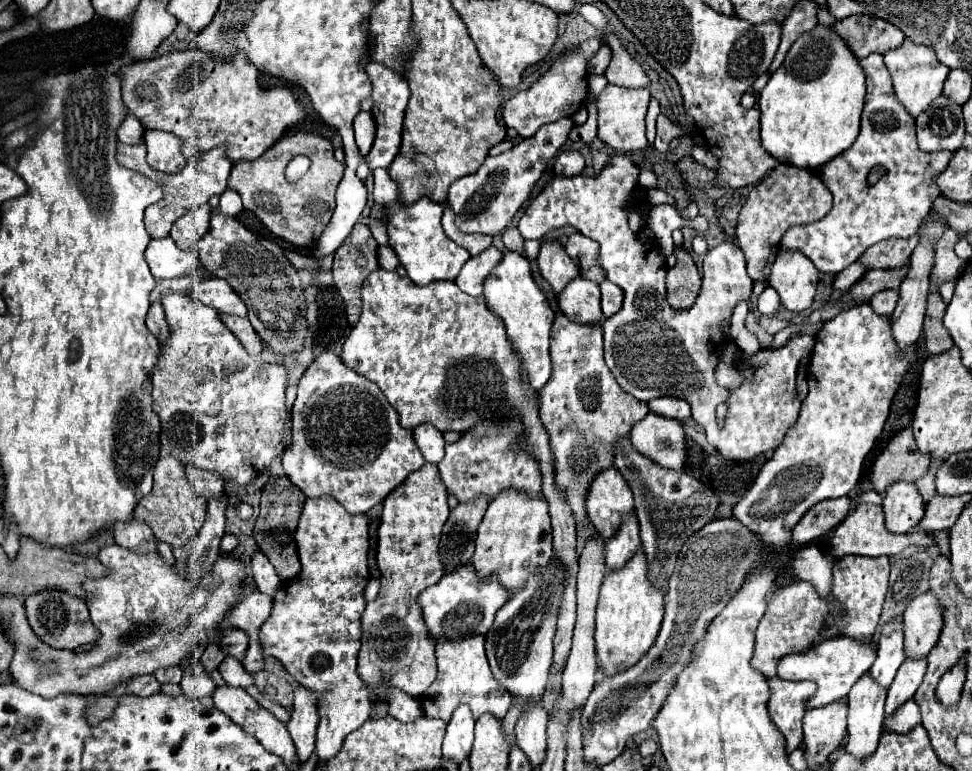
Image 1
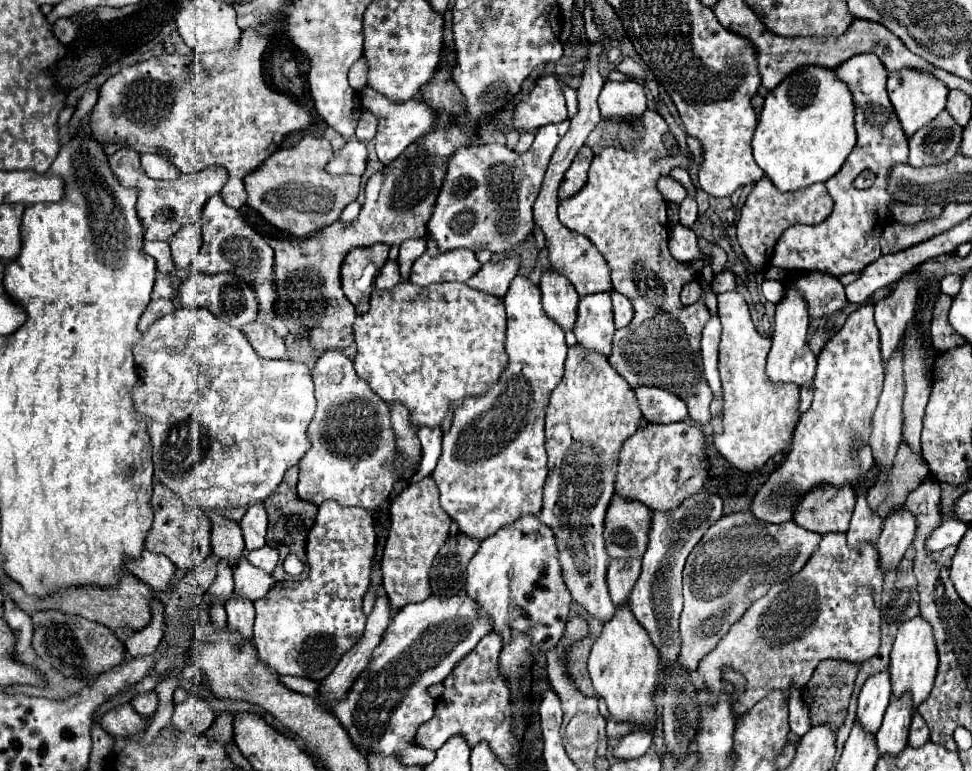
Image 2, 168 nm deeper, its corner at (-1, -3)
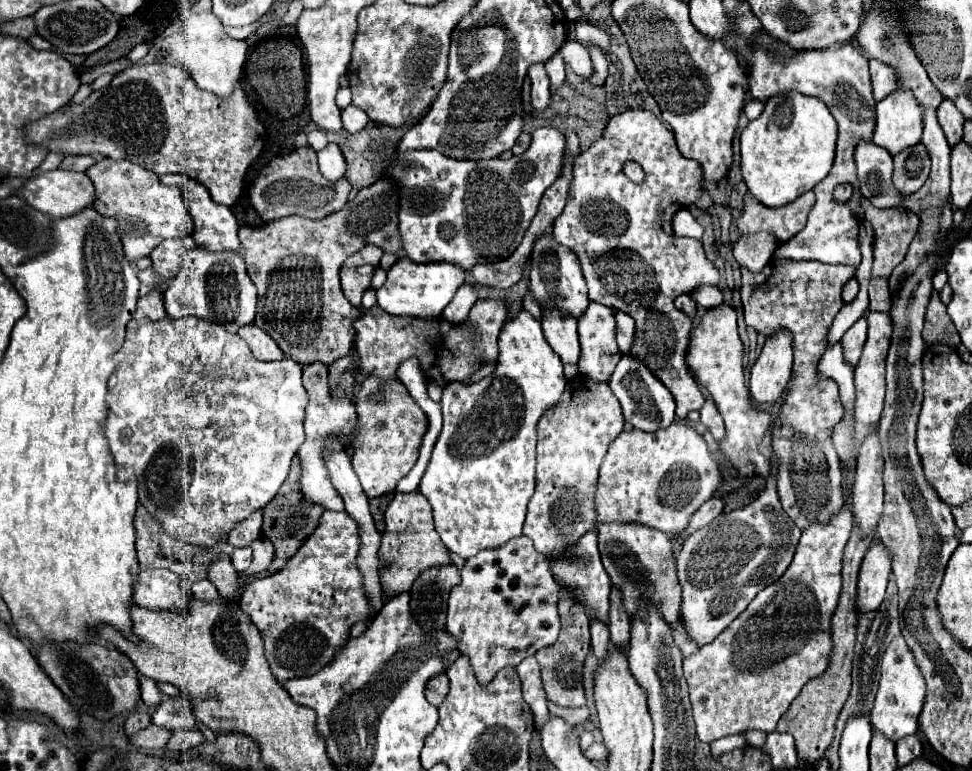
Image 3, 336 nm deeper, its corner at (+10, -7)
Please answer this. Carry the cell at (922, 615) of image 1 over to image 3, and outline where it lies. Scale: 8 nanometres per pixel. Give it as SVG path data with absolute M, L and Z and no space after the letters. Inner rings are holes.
M902 636L894 638L888 650L884 652L882 658L882 678L880 678L880 688L874 700L874 708L870 712L870 726L874 732L884 734L892 742L900 740L902 736L914 734L918 730L918 714L924 704L924 694L926 694L926 684L920 674L920 668L916 666L916 660L906 646L906 640Z

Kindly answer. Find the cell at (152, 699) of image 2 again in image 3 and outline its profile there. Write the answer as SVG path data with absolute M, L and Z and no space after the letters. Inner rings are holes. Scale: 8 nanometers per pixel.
M132 712L132 714L126 718L126 722L124 722L124 730L126 730L128 736L134 736L138 730L148 728L150 724L152 724L150 714L146 714L146 712Z

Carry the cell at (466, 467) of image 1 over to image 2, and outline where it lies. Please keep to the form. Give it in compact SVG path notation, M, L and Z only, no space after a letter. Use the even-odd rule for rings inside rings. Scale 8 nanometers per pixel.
M517 274L503 298L507 310L507 340L505 348L509 354L509 364L501 374L501 380L483 396L467 398L461 408L455 410L453 426L443 436L443 454L433 470L433 480L441 492L443 510L459 522L459 530L471 538L487 538L501 526L515 522L525 514L539 514L543 502L543 486L547 480L547 454L545 454L545 408L553 388L563 376L563 362L567 356L567 344L563 330L545 316L541 306L539 286L527 276Z

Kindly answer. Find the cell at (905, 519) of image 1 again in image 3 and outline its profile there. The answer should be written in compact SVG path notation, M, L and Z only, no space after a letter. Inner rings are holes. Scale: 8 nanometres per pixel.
M876 542L866 552L858 576L858 612L874 612L884 600L892 558L884 544Z

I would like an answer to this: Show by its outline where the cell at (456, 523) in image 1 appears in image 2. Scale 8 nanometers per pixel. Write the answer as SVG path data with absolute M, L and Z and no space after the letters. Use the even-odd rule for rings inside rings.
M449 536L447 542L441 546L437 558L433 560L431 568L431 590L433 594L459 594L465 588L465 566L469 564L471 556L477 552L477 540L469 540L469 536Z

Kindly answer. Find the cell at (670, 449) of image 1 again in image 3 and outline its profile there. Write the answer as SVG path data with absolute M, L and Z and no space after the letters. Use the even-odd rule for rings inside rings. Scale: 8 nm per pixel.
M674 422L668 428L656 432L624 430L612 444L602 462L598 490L596 490L596 522L634 522L656 528L666 534L678 534L686 530L690 516L712 498L720 486L722 474L716 460L710 456L706 440L688 424Z

